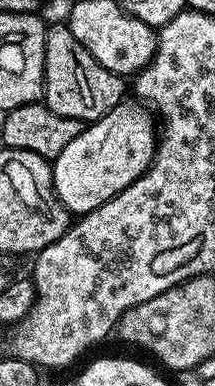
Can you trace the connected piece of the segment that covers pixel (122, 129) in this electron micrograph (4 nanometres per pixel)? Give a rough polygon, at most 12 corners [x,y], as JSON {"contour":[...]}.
{"contour":[[118,105],[53,159],[71,214],[101,207],[151,166],[152,110]]}

